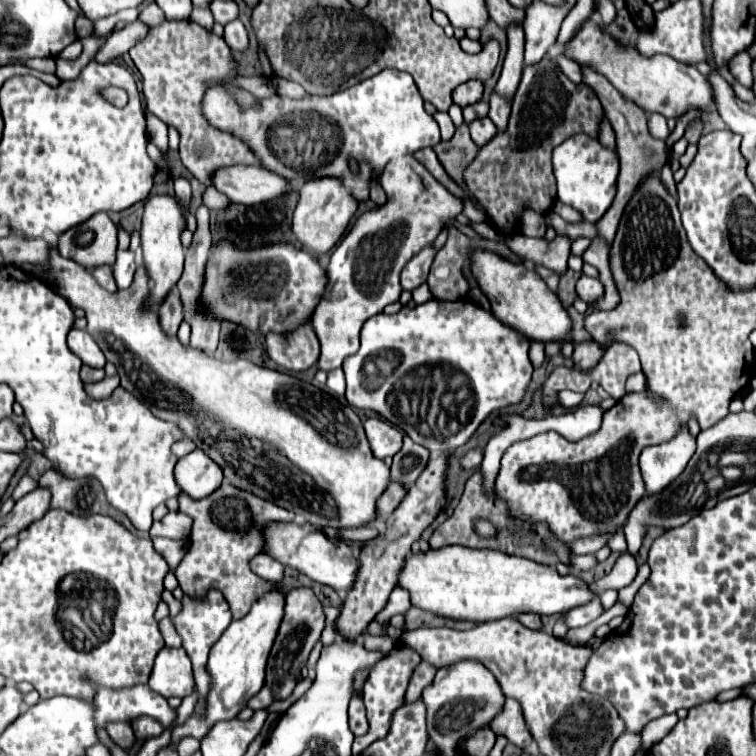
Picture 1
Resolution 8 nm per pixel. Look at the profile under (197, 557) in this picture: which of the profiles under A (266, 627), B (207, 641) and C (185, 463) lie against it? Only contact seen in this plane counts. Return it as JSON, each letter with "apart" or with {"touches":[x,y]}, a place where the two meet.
{"A":{"touches":[253,603]},"B":{"touches":[222,595]},"C":{"touches":[201,497]}}

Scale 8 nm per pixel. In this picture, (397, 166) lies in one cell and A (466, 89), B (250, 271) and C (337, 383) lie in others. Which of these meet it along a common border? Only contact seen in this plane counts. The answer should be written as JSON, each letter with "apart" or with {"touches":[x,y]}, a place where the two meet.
{"A":"apart","B":{"touches":[323,293]},"C":{"touches":[335,368]}}

